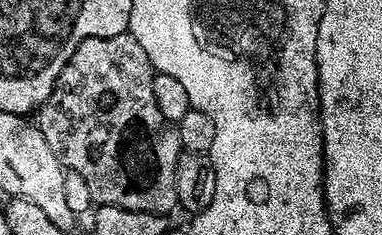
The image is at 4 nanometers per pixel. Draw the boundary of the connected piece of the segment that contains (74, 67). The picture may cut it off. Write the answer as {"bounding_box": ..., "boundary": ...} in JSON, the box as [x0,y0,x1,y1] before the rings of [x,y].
{"bounding_box":[37,33,185,216],"boundary":[[[128,33],[109,37],[108,39],[87,39],[73,53],[69,65],[61,73],[61,77],[55,82],[53,93],[44,107],[38,108],[37,126],[45,141],[49,141],[49,149],[63,162],[67,171],[76,171],[85,177],[85,182],[89,184],[89,193],[93,193],[93,201],[99,207],[116,207],[117,209],[129,209],[133,213],[153,213],[154,215],[170,216],[174,207],[180,206],[179,201],[179,158],[185,154],[182,139],[179,136],[179,129],[176,124],[165,119],[161,109],[158,108],[156,94],[154,93],[154,79],[156,69],[149,61],[149,53],[141,47],[134,35]]]}

